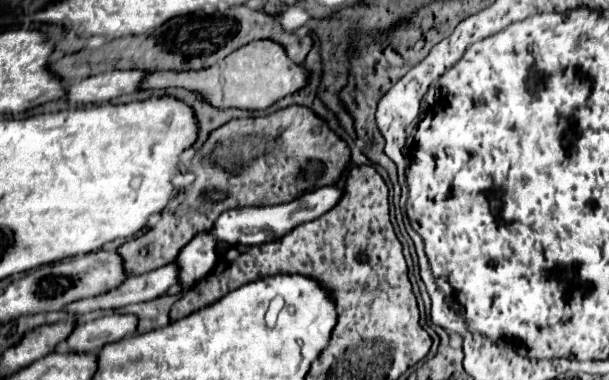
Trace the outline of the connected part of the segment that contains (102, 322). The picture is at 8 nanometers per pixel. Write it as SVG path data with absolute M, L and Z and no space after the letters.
M110 314L96 318L92 322L80 324L68 336L68 350L74 352L100 352L104 344L118 342L138 326L138 316L134 314Z

